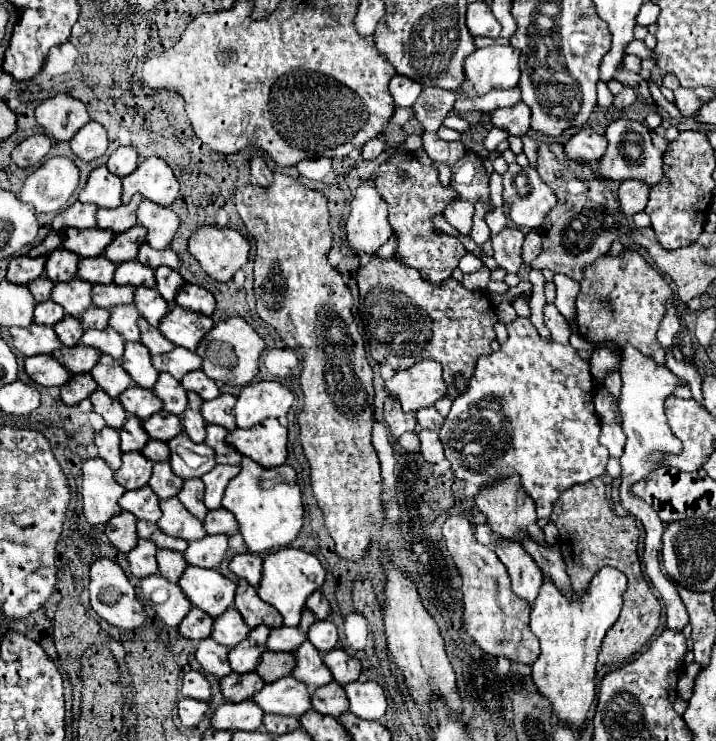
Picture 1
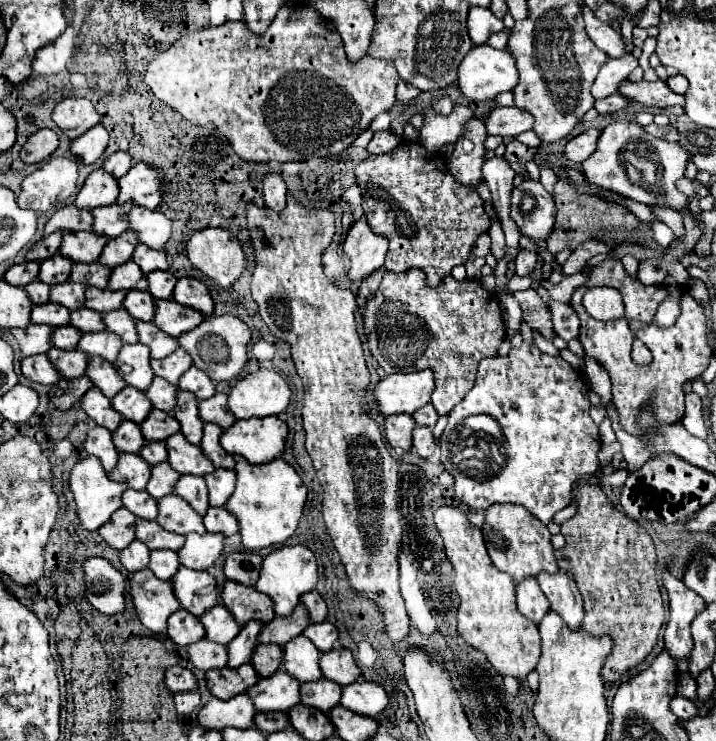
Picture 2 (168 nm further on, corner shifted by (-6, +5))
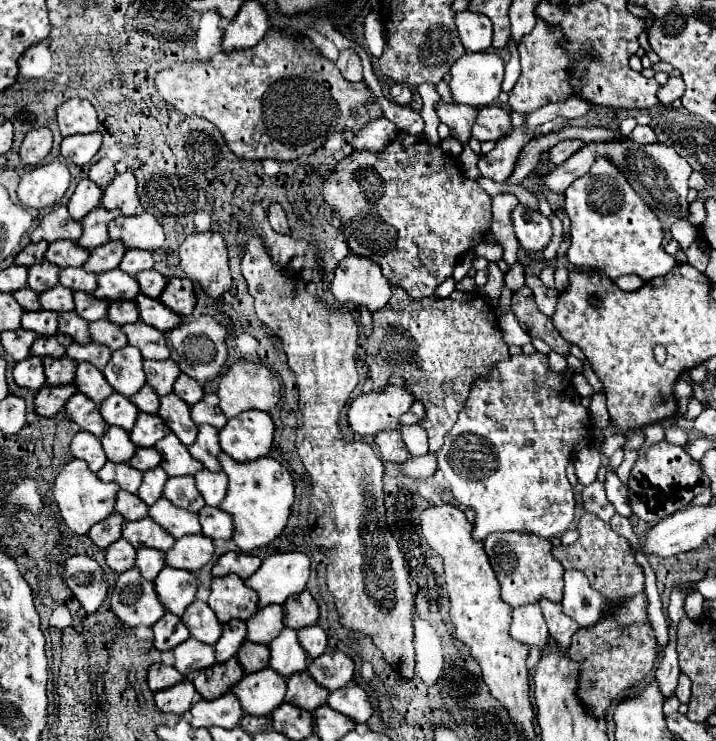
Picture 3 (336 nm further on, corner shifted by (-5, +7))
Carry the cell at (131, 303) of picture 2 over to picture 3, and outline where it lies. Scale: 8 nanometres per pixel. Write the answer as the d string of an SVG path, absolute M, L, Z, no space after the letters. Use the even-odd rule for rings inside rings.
M131 300L111 302L111 308L107 312L107 320L111 320L117 326L123 326L123 324L129 324L129 322L137 322L139 320L139 312L137 312L135 302L131 302Z

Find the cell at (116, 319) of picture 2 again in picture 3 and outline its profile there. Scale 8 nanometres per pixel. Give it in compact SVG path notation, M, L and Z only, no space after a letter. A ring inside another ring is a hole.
M107 318L91 322L89 324L89 334L91 334L91 342L107 346L111 350L119 350L119 348L123 348L127 344L125 334L121 332L121 328L115 326L115 324L109 324Z

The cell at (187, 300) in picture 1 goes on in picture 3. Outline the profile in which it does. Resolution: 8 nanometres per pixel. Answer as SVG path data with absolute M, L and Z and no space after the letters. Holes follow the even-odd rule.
M169 278L163 294L159 296L159 300L175 314L179 314L181 318L191 316L193 308L195 308L195 294L193 294L193 284L187 278Z

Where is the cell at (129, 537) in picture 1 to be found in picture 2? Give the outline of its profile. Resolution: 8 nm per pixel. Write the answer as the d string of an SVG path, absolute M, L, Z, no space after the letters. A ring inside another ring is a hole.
M120 508L102 528L98 528L98 534L108 542L108 546L122 550L134 540L134 522L136 516L130 514L130 510Z

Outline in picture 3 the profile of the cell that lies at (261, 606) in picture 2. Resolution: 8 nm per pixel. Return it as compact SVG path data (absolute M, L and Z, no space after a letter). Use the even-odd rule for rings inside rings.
M227 574L213 578L207 604L217 614L217 620L221 624L233 618L249 620L257 612L257 594L247 588L239 576Z

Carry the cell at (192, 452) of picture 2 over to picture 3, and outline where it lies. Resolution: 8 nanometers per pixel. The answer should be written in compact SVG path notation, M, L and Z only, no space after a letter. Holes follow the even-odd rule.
M167 434L155 448L161 454L161 468L167 476L185 476L203 470L203 464L187 452L175 434Z

